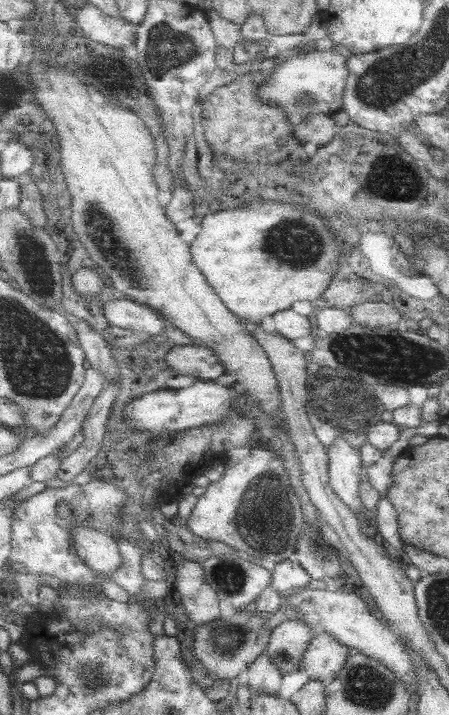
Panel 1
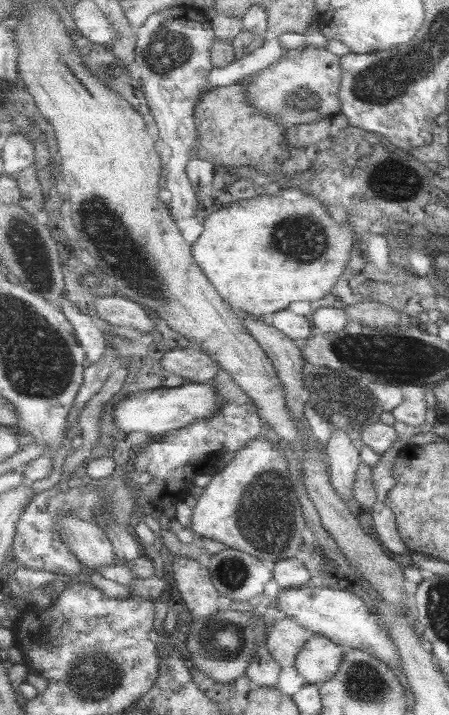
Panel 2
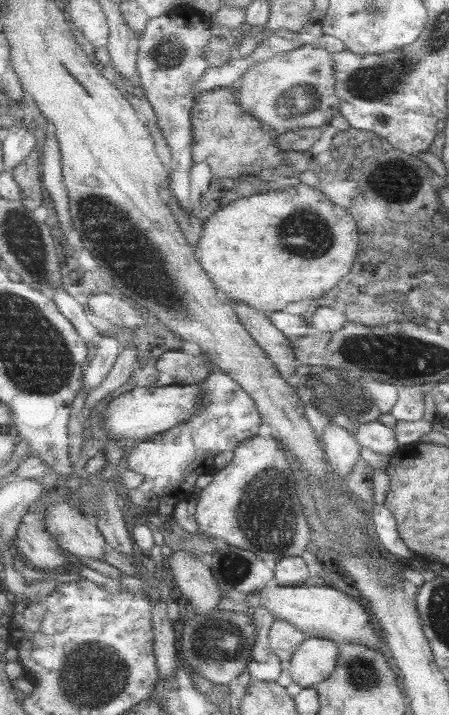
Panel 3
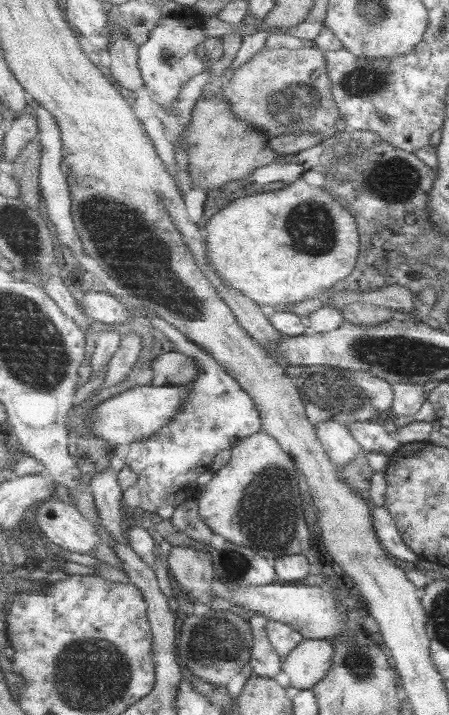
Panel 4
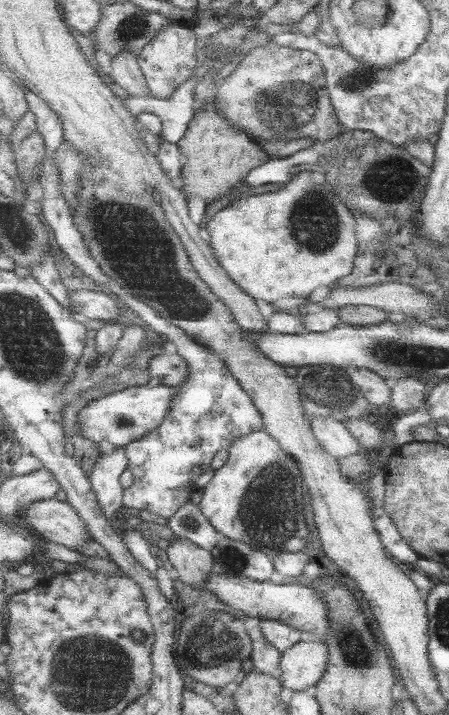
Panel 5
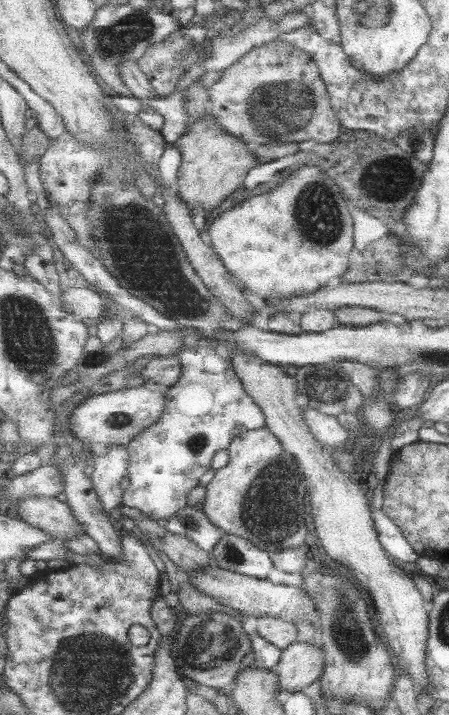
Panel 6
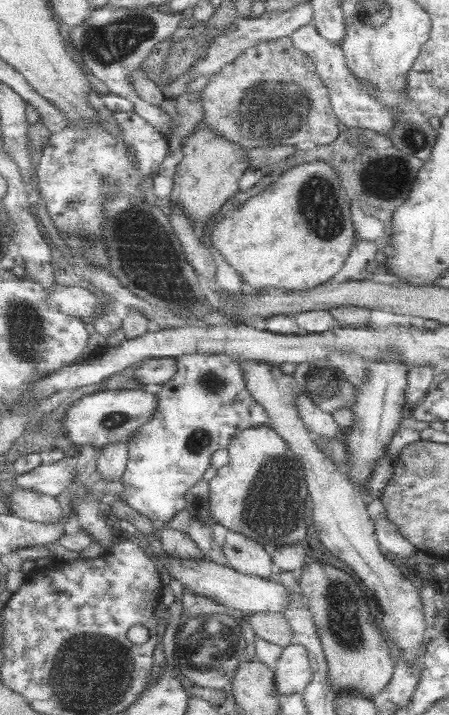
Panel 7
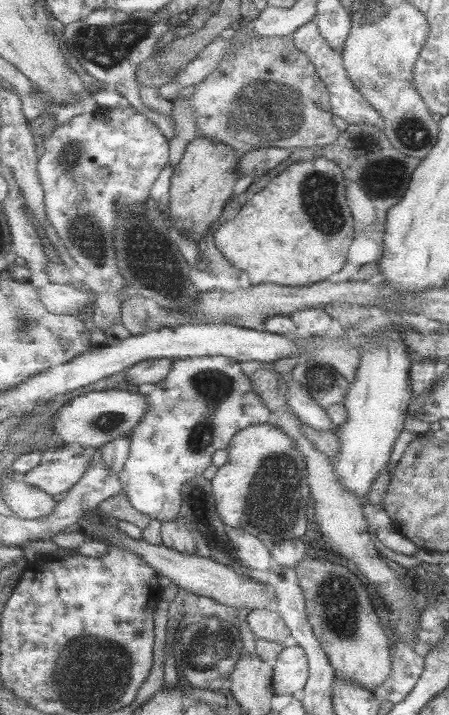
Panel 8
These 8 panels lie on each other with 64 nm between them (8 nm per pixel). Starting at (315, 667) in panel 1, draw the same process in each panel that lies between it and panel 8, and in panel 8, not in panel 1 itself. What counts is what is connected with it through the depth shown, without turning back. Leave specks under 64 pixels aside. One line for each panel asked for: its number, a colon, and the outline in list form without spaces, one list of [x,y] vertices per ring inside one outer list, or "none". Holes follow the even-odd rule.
2: [[[313,636],[299,652],[297,672],[307,684],[325,684],[339,674],[347,650],[325,636]]]
3: [[[307,638],[291,658],[291,674],[303,690],[315,688],[335,674],[339,666],[339,652],[341,648],[333,640]]]
4: [[[305,640],[297,646],[283,664],[283,672],[291,678],[297,690],[311,690],[327,678],[335,658],[335,646],[327,640]]]
5: [[[299,642],[295,648],[283,652],[281,676],[283,686],[293,692],[303,692],[309,686],[317,686],[327,674],[331,660],[331,650],[325,644],[317,642]]]
6: [[[297,642],[283,650],[283,658],[275,672],[281,678],[281,690],[291,694],[301,692],[313,682],[321,680],[325,672],[325,652],[309,642]]]
7: [[[289,644],[275,668],[275,678],[277,678],[277,690],[283,696],[293,696],[293,694],[303,694],[307,686],[311,684],[315,674],[315,668],[311,666],[311,654],[307,646],[301,644]]]
8: [[[287,644],[275,666],[275,692],[277,696],[293,696],[297,690],[305,690],[311,678],[309,656],[303,646]]]

